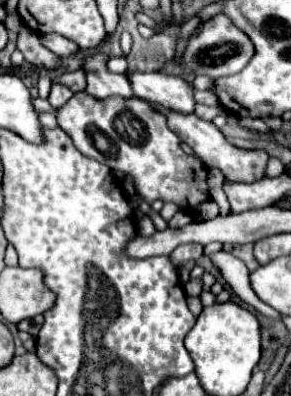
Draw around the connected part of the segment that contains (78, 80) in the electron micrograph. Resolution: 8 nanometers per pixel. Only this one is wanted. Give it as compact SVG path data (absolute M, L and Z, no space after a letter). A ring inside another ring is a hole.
M78 69L78 71L70 71L70 73L64 73L64 75L60 75L60 77L54 77L54 81L66 83L74 93L86 89L86 74L82 69Z

